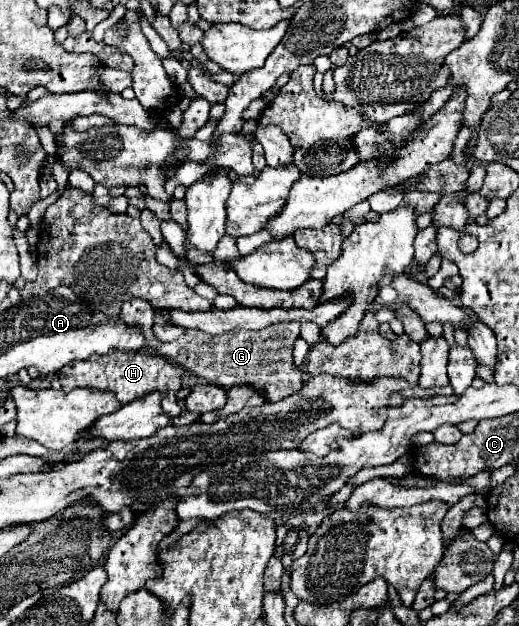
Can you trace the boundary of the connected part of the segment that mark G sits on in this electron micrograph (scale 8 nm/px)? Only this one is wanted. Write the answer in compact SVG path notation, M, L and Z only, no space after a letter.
M132 298L130 302L124 302L120 310L120 318L128 324L142 326L142 332L148 340L148 350L166 356L170 362L176 362L196 372L200 378L220 384L226 390L238 384L252 384L254 388L258 388L258 392L264 392L267 403L274 403L300 390L304 384L302 368L292 366L294 340L300 338L298 322L274 324L258 332L256 330L230 330L218 336L210 336L202 330L186 330L178 340L170 344L160 344L150 328L150 322L152 322L150 302L142 298Z

